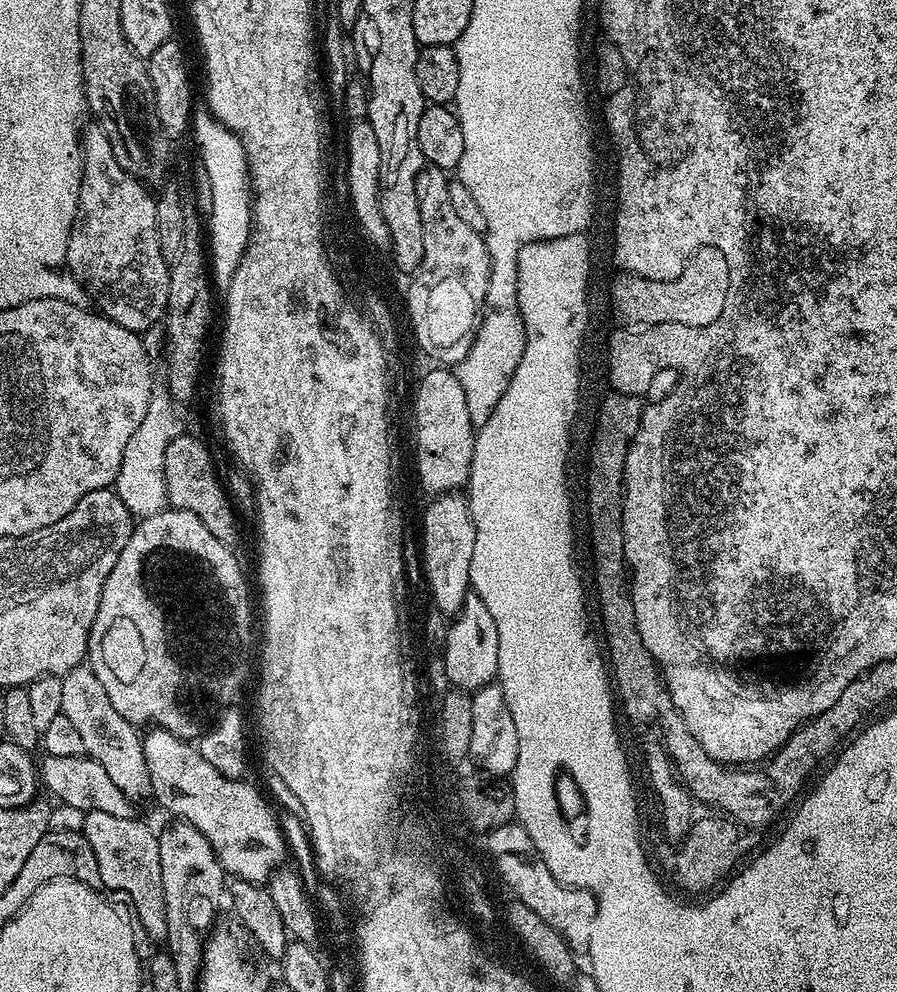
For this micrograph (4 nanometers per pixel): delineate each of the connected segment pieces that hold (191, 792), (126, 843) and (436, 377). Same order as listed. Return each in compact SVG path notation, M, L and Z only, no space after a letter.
M149 727L143 733L144 757L146 758L146 770L150 774L150 786L152 787L151 799L156 799L166 811L169 817L185 820L194 826L214 846L214 854L220 859L220 864L229 877L255 884L264 884L272 877L272 873L285 863L286 843L281 832L277 813L268 805L268 800L252 784L247 784L247 779L231 780L226 778L206 758L202 758L199 747L195 743L178 738L170 734L164 728Z
M101 812L83 813L82 831L94 858L98 862L100 883L112 892L128 892L128 900L136 911L135 923L140 923L139 931L152 940L164 942L166 928L166 894L162 890L162 862L158 862L158 835L140 818L114 818L114 814Z
M448 368L437 369L428 371L423 377L420 376L414 389L418 397L418 418L420 418L420 466L422 466L424 486L434 492L449 486L458 490L467 483L477 434L477 429L472 426L469 407L466 405L466 394L463 393L456 374Z

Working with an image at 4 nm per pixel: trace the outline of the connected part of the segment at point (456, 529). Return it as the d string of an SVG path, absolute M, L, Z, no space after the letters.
M457 494L453 499L432 503L427 517L427 566L431 577L434 601L438 610L445 614L459 612L465 598L470 594L470 558L474 558L474 534L476 527L468 501Z

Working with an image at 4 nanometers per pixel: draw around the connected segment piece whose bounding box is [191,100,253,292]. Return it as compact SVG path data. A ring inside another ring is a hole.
M198 100L193 103L191 127L200 154L199 163L202 163L208 171L212 184L212 210L208 215L210 279L217 291L224 292L230 286L234 271L240 265L251 239L253 197L251 173L248 171L248 159L241 140L209 111L205 101Z

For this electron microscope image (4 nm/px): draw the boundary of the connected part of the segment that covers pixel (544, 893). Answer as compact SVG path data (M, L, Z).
M518 822L503 824L497 828L491 829L487 833L488 852L492 855L492 860L496 863L496 868L500 871L500 876L516 891L515 899L521 904L530 906L530 910L534 910L534 914L538 914L538 918L542 918L542 922L546 922L561 936L573 953L583 953L590 946L591 932L587 930L590 926L590 915L592 912L591 901L588 897L576 897L576 891L570 887L564 887L553 883L551 876L544 869L544 864L536 859L536 853L532 850L532 845L528 843L528 835L526 828L523 828Z

